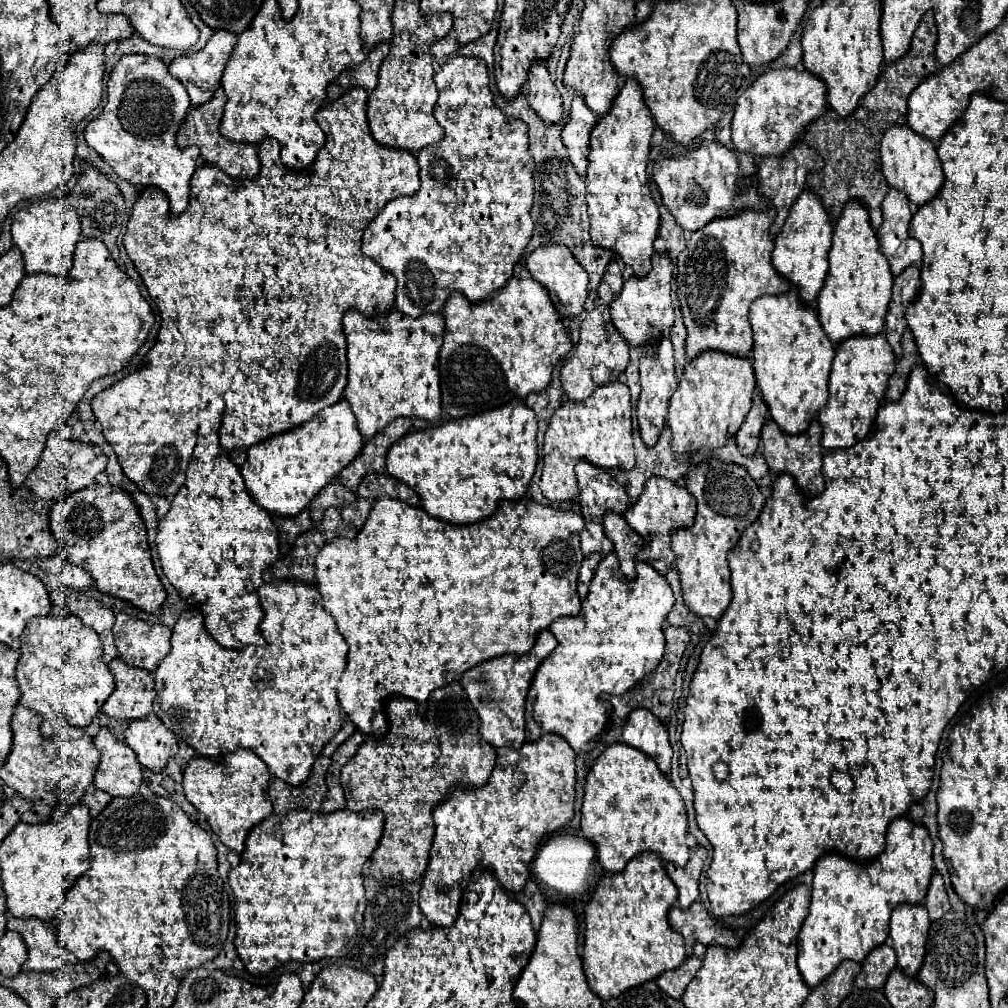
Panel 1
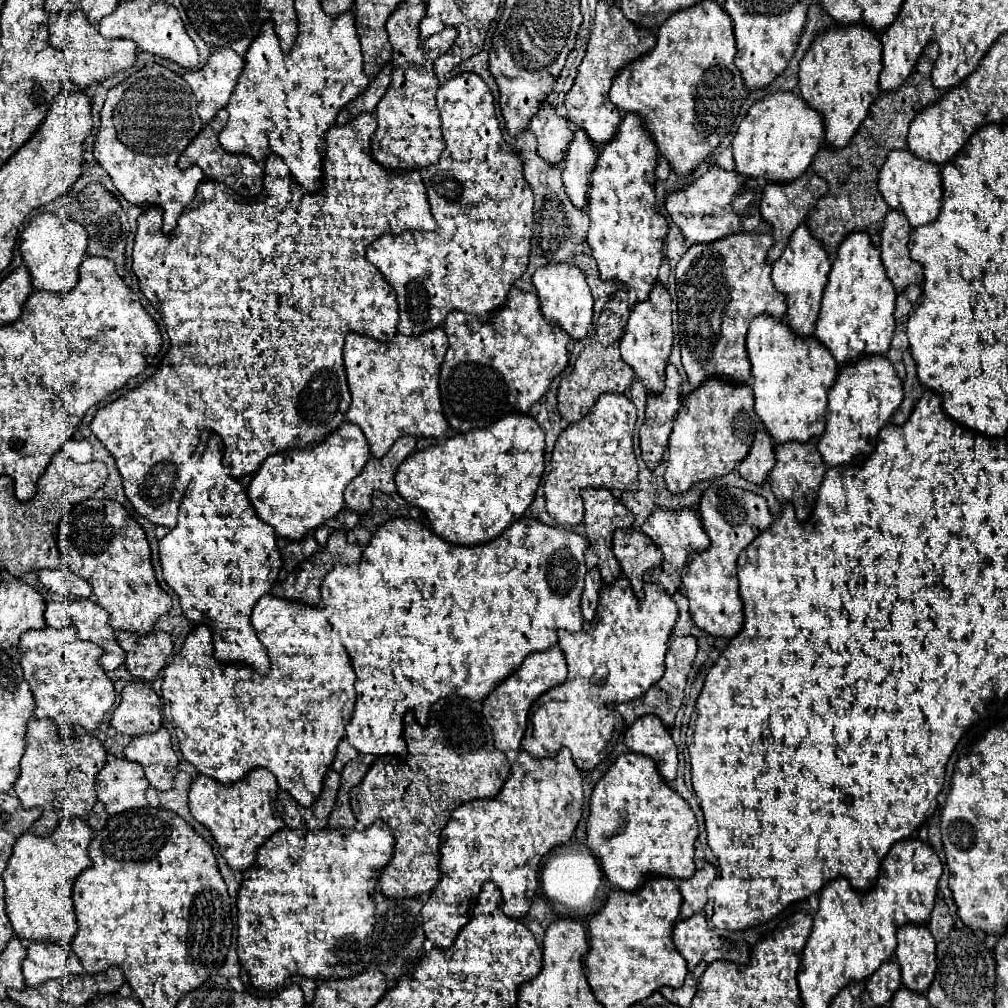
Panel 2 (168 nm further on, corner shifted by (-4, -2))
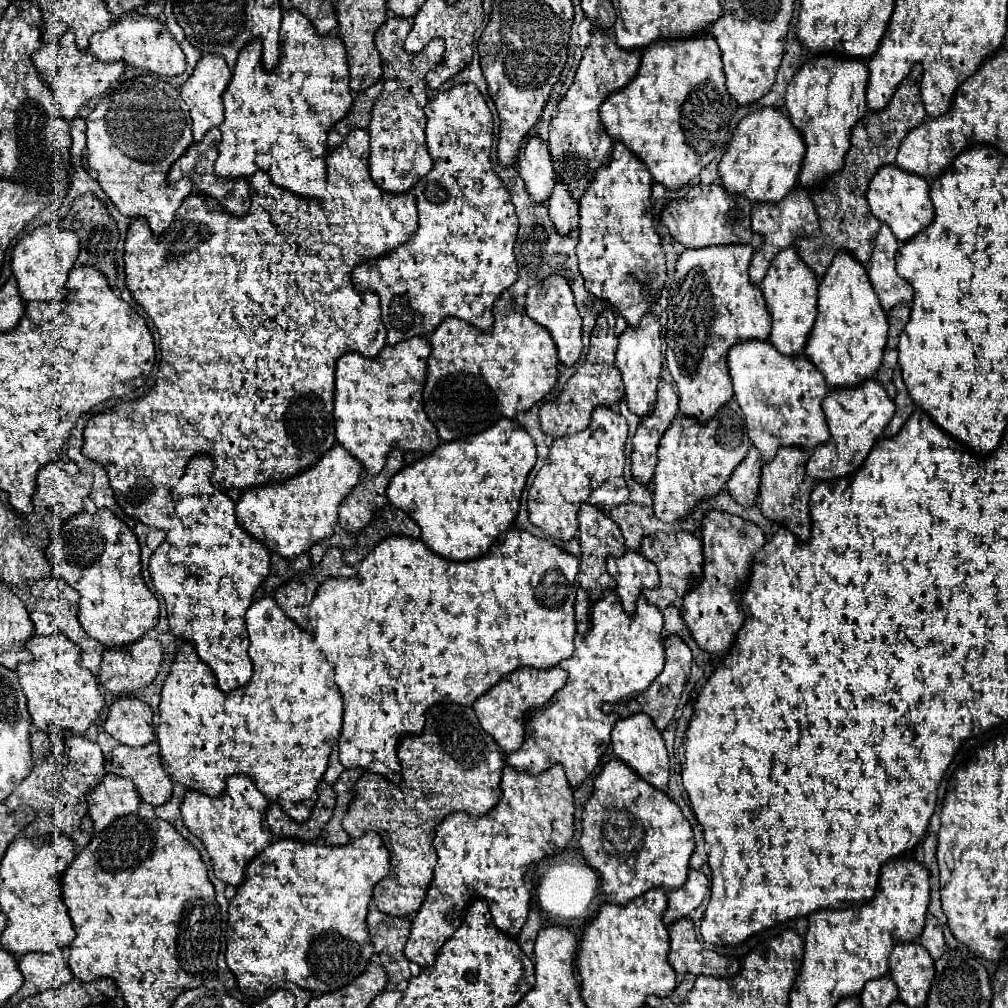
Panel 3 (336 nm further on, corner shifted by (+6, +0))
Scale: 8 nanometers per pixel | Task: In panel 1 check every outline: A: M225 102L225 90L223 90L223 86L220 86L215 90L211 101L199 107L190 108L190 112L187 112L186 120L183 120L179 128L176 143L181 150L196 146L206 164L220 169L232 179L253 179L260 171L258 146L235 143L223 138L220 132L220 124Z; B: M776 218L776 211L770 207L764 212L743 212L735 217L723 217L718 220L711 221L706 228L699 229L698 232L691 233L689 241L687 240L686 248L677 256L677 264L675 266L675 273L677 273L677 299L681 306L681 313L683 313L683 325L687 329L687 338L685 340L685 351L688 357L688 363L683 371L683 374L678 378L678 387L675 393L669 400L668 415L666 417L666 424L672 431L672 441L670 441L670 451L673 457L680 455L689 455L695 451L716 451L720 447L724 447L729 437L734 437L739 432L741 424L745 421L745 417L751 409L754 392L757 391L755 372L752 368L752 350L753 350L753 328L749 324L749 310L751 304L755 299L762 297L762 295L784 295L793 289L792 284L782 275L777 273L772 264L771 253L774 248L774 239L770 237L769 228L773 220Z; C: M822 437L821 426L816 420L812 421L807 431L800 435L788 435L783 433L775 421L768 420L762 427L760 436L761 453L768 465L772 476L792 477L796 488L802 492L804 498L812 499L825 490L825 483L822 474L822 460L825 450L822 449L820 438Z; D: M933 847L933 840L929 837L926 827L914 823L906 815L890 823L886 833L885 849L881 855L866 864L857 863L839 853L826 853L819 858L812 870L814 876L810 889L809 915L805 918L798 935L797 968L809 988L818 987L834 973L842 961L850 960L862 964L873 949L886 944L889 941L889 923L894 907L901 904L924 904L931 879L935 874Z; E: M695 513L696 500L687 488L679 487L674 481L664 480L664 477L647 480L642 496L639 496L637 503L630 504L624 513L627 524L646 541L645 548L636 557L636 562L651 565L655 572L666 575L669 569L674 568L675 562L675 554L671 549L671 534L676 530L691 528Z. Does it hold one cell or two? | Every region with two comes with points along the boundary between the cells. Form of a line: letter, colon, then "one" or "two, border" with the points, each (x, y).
A: one
B: two, border (750, 357), (736, 356), (720, 350), (707, 349), (688, 360)
C: one
D: one
E: one

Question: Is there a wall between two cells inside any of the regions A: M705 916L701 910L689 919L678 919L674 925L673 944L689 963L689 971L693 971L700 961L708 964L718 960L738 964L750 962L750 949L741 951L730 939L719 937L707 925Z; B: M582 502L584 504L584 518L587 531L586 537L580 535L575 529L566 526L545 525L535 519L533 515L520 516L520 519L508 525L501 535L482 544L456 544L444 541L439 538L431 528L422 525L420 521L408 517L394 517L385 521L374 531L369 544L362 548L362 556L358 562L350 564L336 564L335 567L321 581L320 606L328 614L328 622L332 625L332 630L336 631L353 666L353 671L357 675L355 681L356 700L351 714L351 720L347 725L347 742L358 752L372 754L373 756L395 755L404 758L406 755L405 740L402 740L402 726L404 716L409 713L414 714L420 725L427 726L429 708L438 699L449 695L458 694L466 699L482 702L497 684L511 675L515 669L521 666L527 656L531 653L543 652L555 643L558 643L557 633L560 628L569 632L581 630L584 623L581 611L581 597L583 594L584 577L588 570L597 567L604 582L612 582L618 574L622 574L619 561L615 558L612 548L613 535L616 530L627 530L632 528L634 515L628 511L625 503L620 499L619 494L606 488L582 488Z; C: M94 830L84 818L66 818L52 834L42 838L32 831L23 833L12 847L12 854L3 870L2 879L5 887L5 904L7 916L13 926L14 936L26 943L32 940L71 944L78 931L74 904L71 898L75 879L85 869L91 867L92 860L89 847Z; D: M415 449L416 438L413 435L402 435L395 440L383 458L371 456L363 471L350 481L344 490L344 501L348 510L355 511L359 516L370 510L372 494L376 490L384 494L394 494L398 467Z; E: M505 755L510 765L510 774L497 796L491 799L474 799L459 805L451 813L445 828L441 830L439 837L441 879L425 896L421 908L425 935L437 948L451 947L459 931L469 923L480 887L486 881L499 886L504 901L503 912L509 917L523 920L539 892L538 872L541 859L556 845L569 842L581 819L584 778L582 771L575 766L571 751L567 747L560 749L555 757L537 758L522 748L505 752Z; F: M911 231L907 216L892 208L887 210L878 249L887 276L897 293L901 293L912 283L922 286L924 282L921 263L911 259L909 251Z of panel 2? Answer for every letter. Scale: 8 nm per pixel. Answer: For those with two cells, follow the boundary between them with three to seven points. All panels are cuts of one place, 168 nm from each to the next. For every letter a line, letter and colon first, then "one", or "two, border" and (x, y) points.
A: one
B: two, border (586, 536), (588, 544), (583, 552), (583, 557), (584, 565), (588, 569)
C: one
D: one
E: one
F: one

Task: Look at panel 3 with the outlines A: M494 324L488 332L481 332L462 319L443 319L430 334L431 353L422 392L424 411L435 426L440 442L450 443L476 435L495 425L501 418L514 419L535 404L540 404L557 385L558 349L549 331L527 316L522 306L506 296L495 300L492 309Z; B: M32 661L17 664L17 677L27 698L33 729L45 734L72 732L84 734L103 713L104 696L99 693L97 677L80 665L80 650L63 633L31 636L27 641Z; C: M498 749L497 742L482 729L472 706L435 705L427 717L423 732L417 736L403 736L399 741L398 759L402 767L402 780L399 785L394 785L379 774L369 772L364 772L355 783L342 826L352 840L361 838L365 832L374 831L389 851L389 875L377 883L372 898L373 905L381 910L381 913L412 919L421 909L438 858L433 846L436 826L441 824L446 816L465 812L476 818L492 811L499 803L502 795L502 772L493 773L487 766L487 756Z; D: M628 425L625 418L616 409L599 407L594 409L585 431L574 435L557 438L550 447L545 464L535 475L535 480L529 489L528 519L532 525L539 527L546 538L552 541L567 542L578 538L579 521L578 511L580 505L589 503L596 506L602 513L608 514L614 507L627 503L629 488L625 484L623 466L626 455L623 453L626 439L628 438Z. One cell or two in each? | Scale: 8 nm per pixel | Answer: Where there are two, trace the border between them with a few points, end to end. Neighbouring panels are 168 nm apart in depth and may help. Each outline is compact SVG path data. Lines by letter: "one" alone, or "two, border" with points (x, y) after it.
A: one
B: one
C: one
D: one

